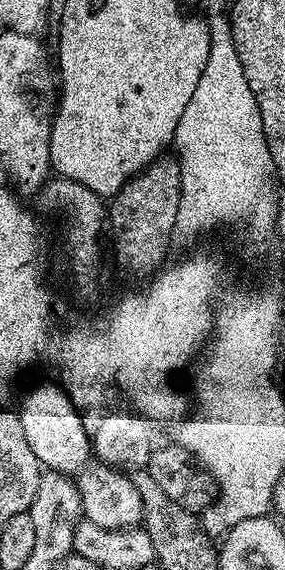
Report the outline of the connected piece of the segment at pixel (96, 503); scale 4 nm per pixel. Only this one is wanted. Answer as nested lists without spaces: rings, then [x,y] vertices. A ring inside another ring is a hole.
[[[55,384],[37,385],[19,406],[19,421],[25,440],[44,469],[62,472],[77,481],[83,503],[82,515],[86,520],[102,528],[122,530],[136,527],[143,519],[141,494],[137,486],[133,486],[130,475],[93,459],[93,436],[83,425],[84,413],[76,408],[66,391]]]

